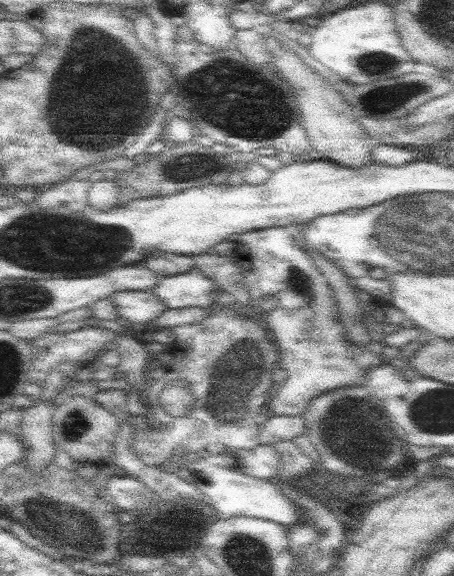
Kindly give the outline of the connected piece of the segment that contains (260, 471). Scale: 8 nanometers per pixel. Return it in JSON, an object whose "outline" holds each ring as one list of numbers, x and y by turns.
{"outline":[[259,444,250,450,240,449,234,456,237,459,237,467,257,479,270,480,279,472,281,466,281,457,273,445]]}

